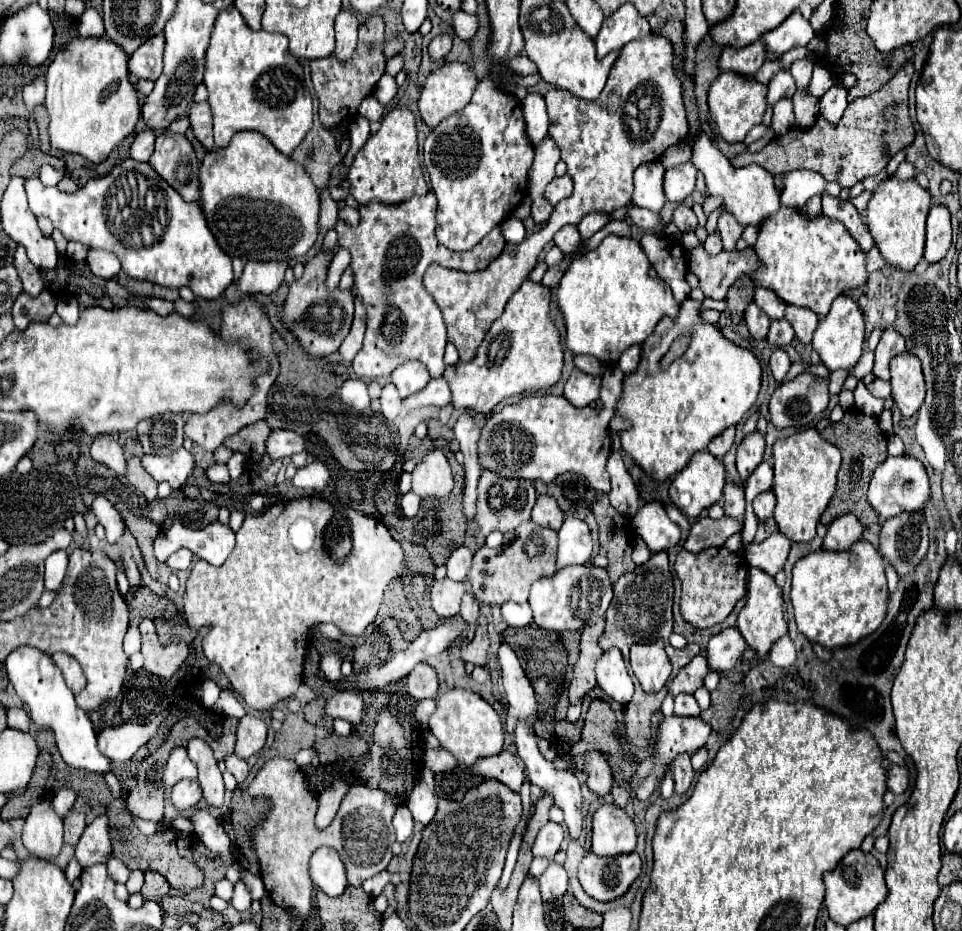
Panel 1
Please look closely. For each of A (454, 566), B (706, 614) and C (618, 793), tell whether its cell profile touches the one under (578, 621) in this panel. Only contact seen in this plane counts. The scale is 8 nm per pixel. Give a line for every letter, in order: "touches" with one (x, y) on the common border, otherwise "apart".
A: apart
B: apart
C: apart

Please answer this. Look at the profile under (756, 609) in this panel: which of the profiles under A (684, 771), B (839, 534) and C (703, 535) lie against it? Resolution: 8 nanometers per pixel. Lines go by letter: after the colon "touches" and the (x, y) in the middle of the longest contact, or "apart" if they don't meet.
A: apart
B: apart
C: apart

